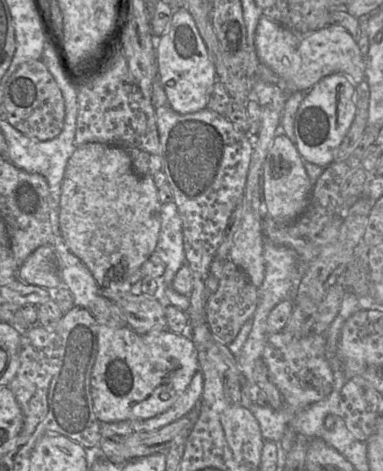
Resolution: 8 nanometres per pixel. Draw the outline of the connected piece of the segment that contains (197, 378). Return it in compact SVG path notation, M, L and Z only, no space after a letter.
M197 371L186 390L168 410L143 421L143 431L156 431L183 418L199 405L203 386L203 374L201 371Z

